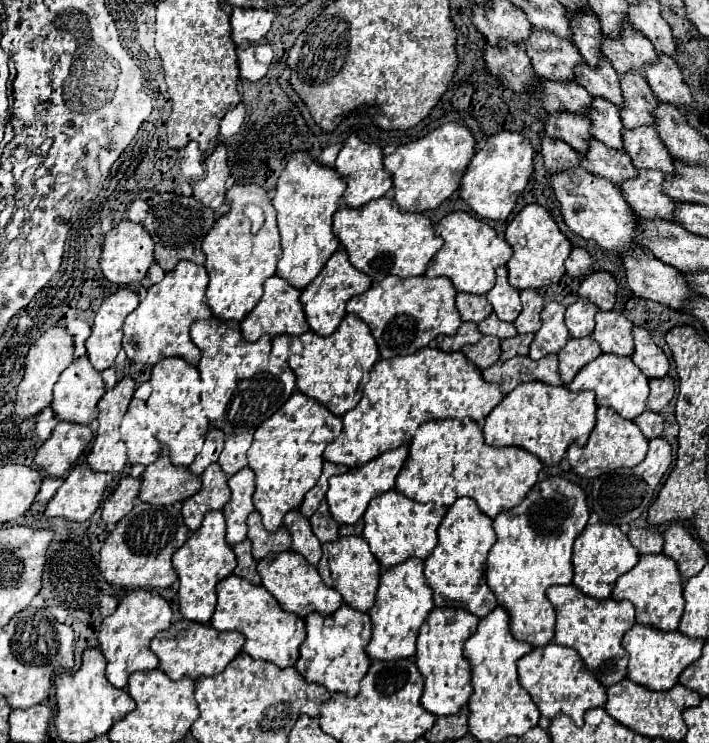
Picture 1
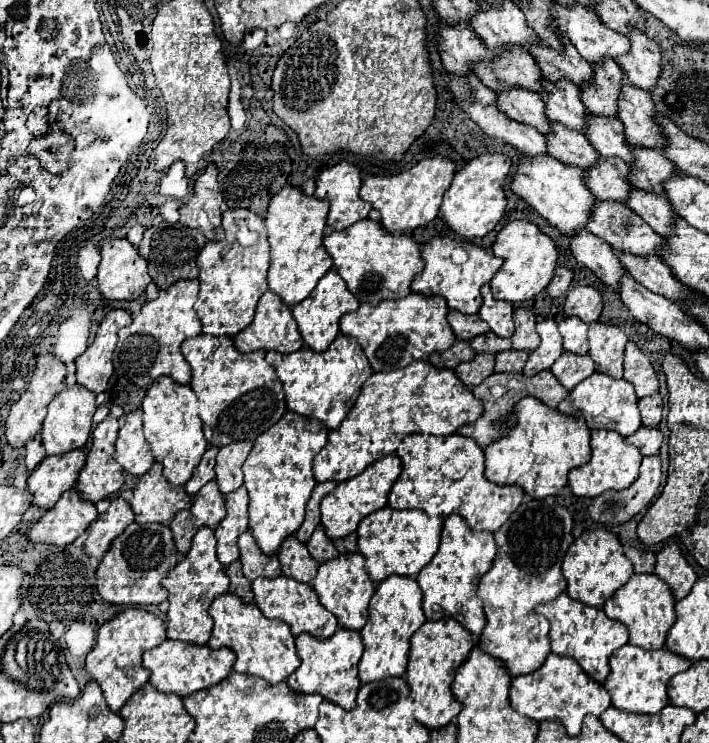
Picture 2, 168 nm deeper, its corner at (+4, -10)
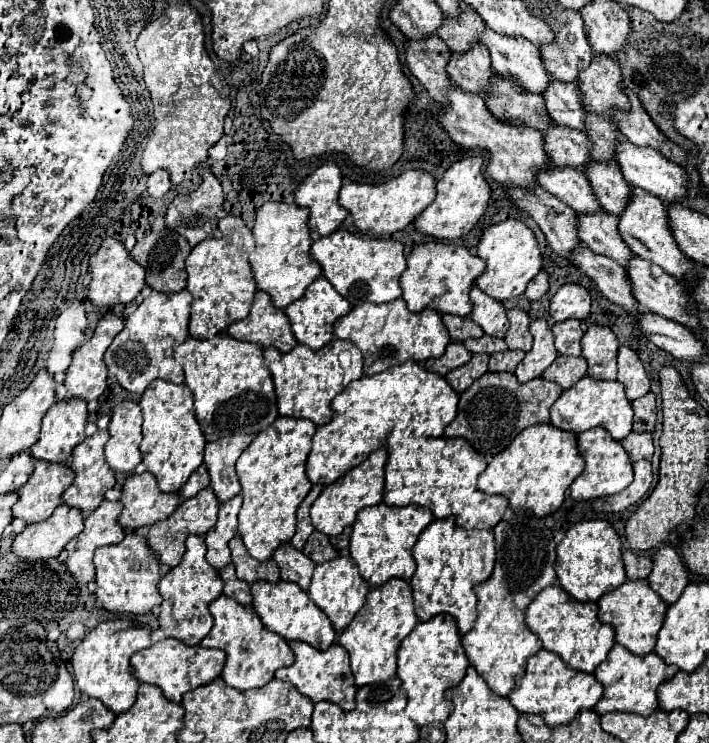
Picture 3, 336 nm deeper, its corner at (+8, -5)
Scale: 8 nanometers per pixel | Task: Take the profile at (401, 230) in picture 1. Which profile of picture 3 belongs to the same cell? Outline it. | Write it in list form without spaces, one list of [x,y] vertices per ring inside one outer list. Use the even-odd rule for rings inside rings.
[[[338,229],[326,237],[312,243],[312,257],[322,265],[324,277],[334,285],[334,289],[348,299],[352,307],[360,303],[384,303],[402,297],[400,275],[406,269],[404,245],[394,239],[380,237],[360,237],[350,231]]]

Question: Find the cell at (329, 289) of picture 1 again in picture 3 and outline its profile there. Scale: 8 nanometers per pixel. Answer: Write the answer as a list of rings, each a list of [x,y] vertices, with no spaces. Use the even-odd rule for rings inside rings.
[[[318,277],[314,283],[308,285],[306,293],[298,301],[286,307],[286,315],[292,323],[294,337],[310,349],[322,349],[326,343],[330,343],[334,339],[334,321],[346,315],[348,311],[350,303],[330,285],[330,281],[326,281],[326,277]]]

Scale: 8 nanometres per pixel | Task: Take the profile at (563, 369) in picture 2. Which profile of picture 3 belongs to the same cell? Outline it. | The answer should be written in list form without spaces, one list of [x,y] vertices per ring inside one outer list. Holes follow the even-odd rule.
[[[558,355],[554,363],[542,373],[548,381],[558,383],[562,389],[570,389],[576,381],[580,381],[586,375],[586,359],[584,357],[566,357]]]

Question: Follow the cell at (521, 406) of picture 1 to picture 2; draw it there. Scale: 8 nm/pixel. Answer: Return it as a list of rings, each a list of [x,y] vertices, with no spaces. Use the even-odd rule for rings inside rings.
[[[526,396],[516,406],[518,424],[510,436],[490,444],[486,454],[484,476],[498,486],[520,486],[528,496],[544,500],[558,496],[568,482],[572,468],[584,466],[590,460],[590,430],[578,418],[566,418],[558,410],[548,408],[534,396]]]

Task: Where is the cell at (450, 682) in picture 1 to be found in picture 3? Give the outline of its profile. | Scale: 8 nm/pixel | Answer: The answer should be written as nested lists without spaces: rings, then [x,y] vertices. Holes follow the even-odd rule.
[[[436,615],[428,621],[420,621],[398,649],[398,677],[402,681],[402,689],[408,695],[404,715],[420,727],[430,723],[444,723],[454,709],[452,701],[448,701],[444,693],[462,681],[466,667],[468,657],[462,649],[462,635],[458,633],[454,617]]]

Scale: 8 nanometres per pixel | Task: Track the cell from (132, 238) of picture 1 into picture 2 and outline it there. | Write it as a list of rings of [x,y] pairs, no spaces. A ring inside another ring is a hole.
[[[110,240],[102,244],[100,250],[100,266],[98,266],[98,290],[106,300],[136,300],[142,296],[146,286],[150,284],[148,262],[138,254],[138,250],[128,240]]]

